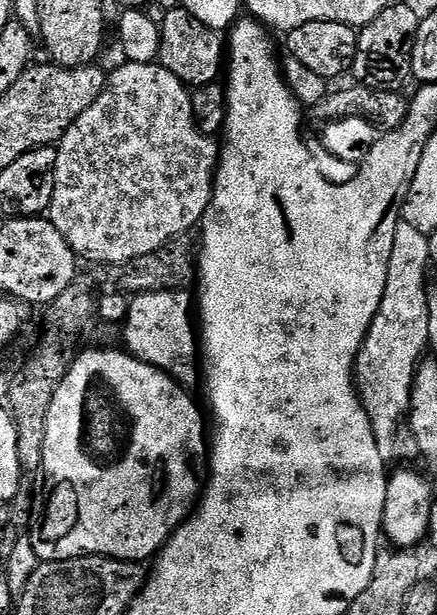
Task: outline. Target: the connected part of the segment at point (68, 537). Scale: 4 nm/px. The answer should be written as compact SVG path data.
M98 347L95 351L83 350L59 383L48 409L47 432L44 433L43 473L45 475L46 508L41 508L42 524L38 532L30 535L39 560L43 563L55 563L65 559L75 559L81 555L106 555L110 559L123 561L150 561L165 547L171 535L190 518L200 502L204 491L203 476L198 476L194 468L194 459L205 460L208 455L208 427L202 424L202 411L194 404L189 390L177 383L160 369L135 359L129 351L114 347Z

